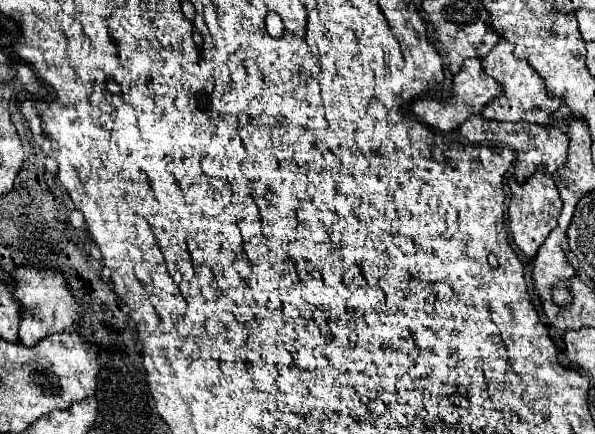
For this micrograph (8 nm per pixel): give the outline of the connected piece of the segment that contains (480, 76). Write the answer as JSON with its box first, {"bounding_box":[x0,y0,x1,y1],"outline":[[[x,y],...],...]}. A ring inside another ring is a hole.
{"bounding_box":[411,59,499,131],"outline":[[[465,59],[461,71],[453,77],[453,99],[449,97],[447,101],[441,101],[439,107],[433,105],[433,99],[421,99],[419,103],[411,105],[411,113],[415,113],[417,117],[421,117],[423,123],[427,123],[429,127],[437,129],[437,131],[455,131],[461,123],[467,121],[469,115],[481,113],[481,109],[495,97],[499,95],[499,83],[495,83],[495,79],[491,79],[483,67],[479,59]]]}

